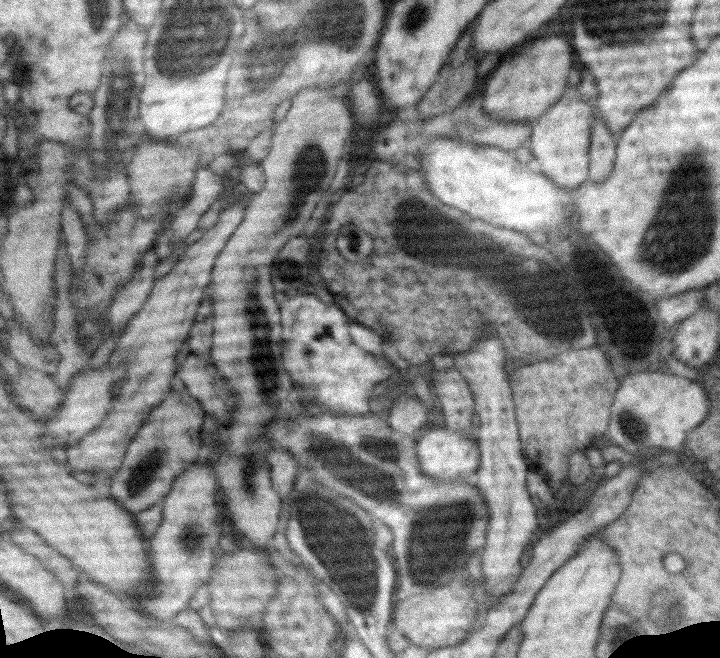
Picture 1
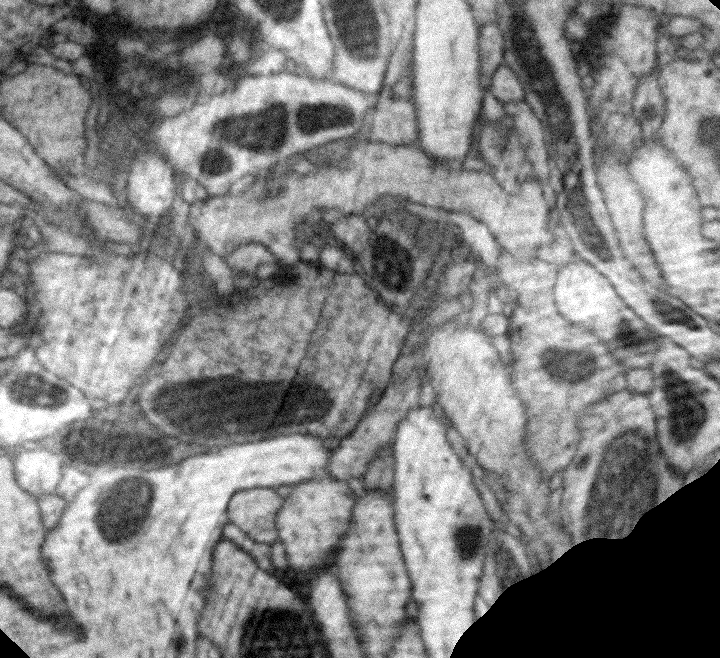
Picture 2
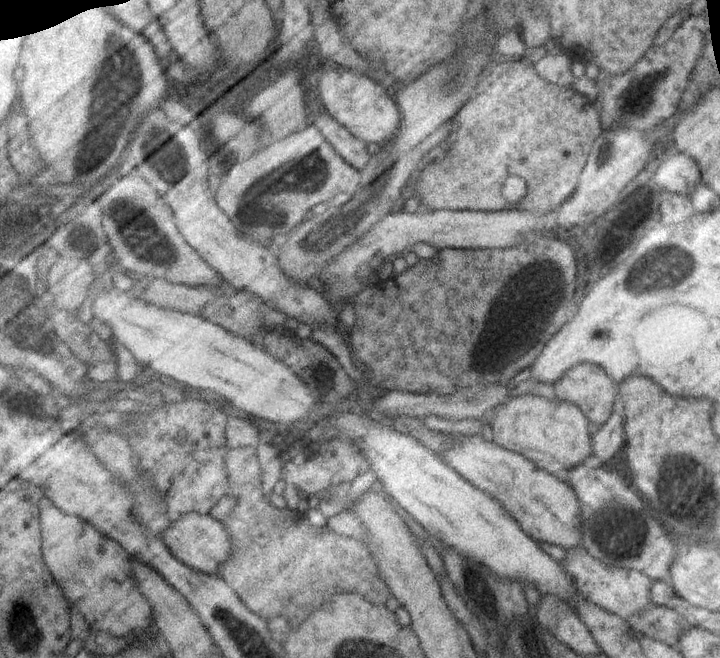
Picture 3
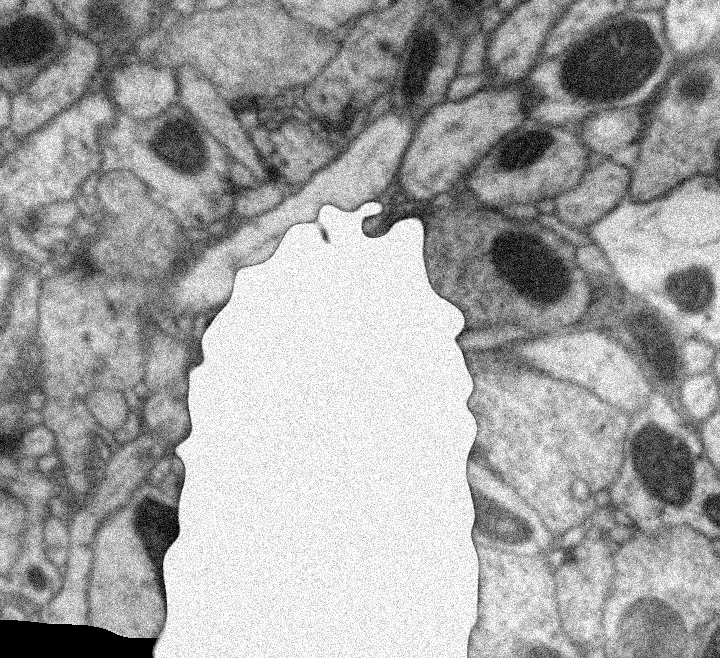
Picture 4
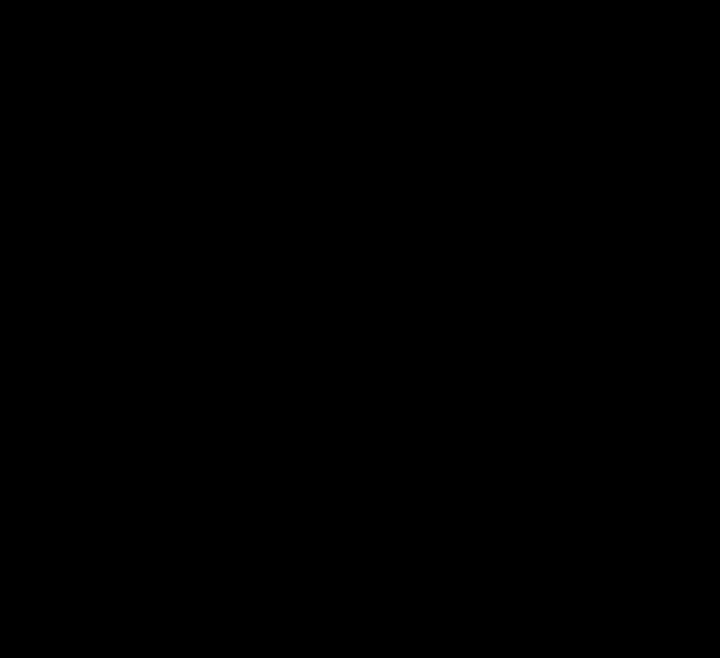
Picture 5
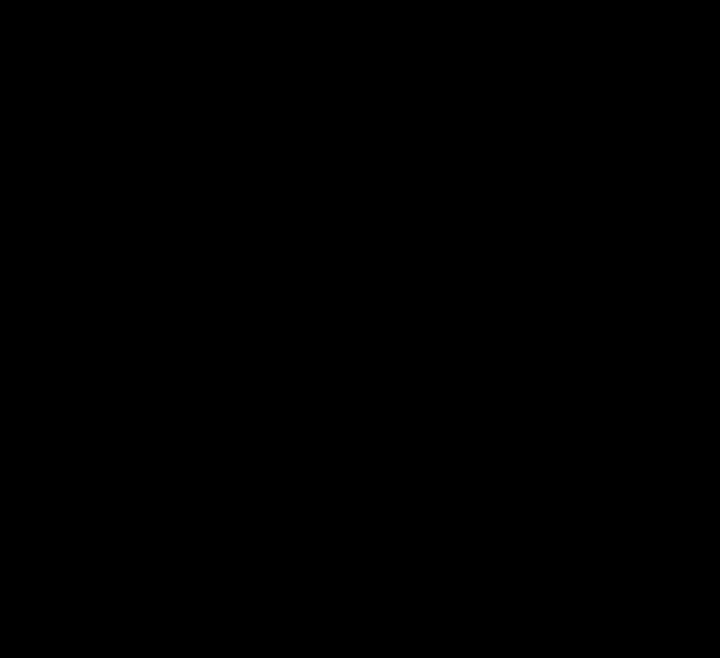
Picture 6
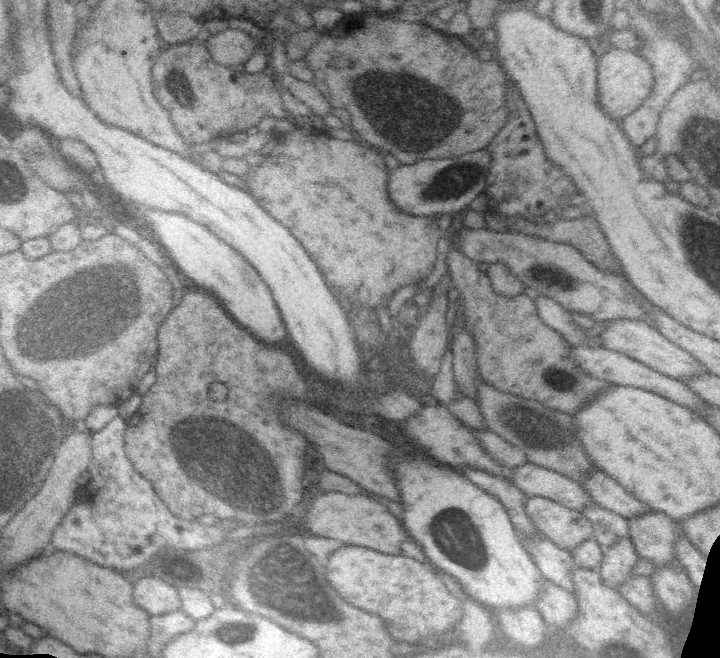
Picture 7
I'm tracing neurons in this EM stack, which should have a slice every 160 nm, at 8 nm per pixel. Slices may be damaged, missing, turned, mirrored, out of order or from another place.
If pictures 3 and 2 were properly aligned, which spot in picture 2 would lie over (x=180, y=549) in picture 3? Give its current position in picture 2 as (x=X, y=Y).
(x=601, y=264)

